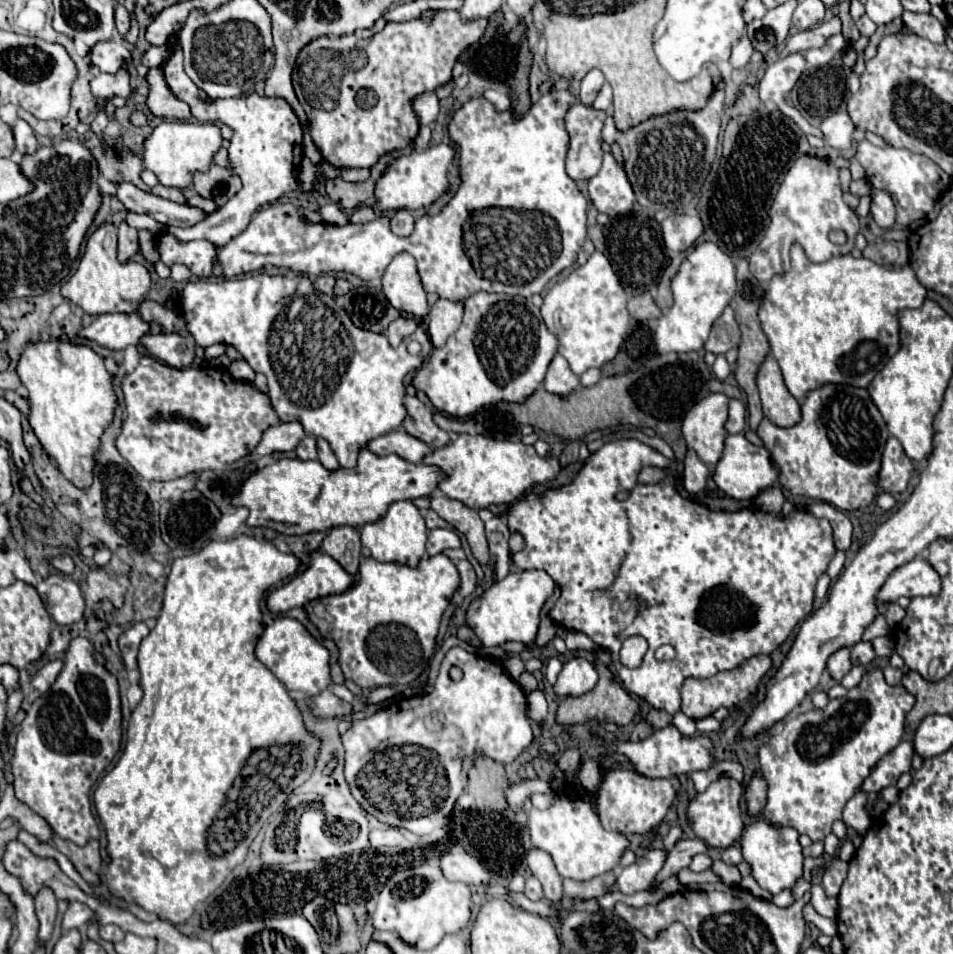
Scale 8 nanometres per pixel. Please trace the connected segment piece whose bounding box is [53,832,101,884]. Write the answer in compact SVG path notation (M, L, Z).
M53 832L53 844L73 862L77 872L83 876L85 882L89 884L99 884L97 870L101 866L101 856L99 856L99 842L89 840L85 846L77 846L75 842L63 840Z

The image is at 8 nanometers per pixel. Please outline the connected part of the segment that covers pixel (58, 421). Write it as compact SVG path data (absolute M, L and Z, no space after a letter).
M67 336L29 342L17 362L17 376L29 396L29 424L43 444L45 452L55 458L59 470L79 488L91 484L93 452L99 446L103 428L111 422L117 398L111 388L111 374L103 358L89 346L73 344Z

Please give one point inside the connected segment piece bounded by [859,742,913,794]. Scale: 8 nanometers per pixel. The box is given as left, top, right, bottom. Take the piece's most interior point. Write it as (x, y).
(885, 773)

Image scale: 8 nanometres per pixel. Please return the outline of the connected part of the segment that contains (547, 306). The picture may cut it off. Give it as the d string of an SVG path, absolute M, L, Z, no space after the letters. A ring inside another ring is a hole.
M593 252L587 264L575 268L565 280L557 282L543 300L541 316L545 326L555 334L559 354L565 356L577 376L589 368L601 368L617 356L629 324L627 296L609 260L601 252Z

